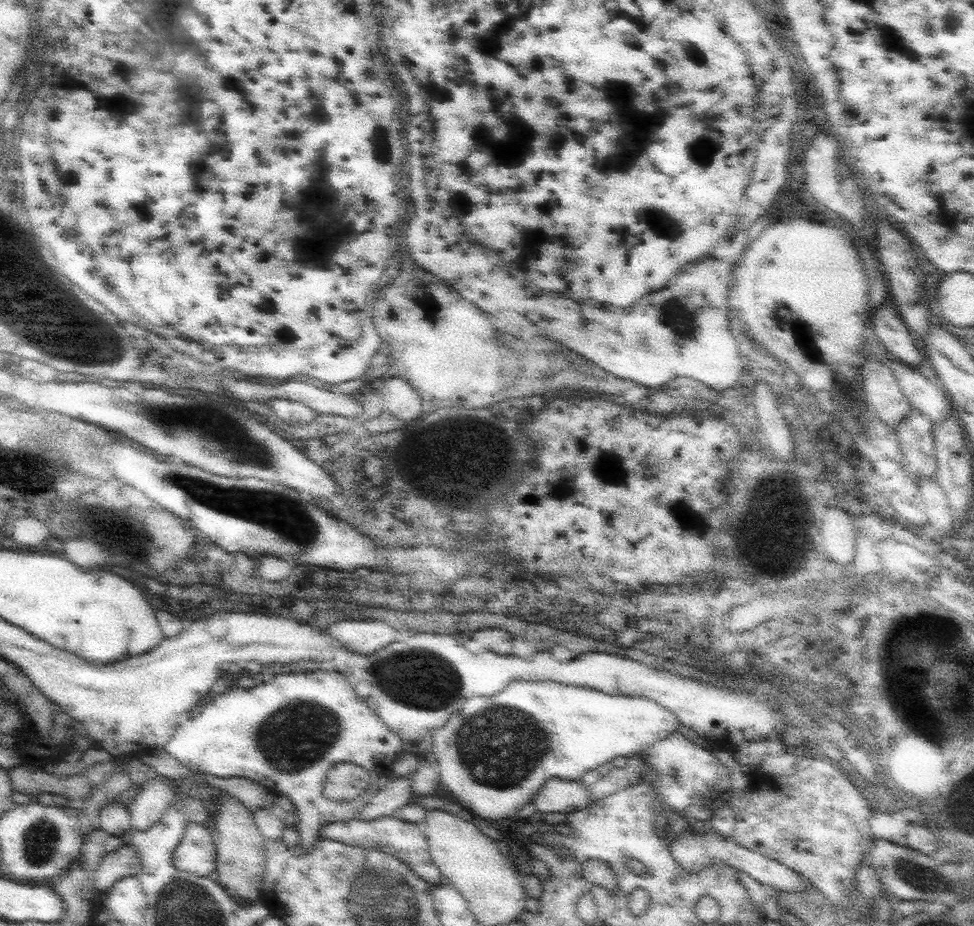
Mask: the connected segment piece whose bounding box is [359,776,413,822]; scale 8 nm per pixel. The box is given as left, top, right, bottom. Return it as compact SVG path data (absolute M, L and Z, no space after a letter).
M413 776L409 778L387 778L383 780L377 796L359 812L359 820L377 820L391 816L395 810L403 808L413 798Z

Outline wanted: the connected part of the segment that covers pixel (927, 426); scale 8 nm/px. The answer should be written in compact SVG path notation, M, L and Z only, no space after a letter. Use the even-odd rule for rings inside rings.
M911 408L909 414L895 428L897 446L903 458L915 472L923 476L933 476L937 472L933 434L931 434L933 426L935 424L925 414L921 414L917 408Z

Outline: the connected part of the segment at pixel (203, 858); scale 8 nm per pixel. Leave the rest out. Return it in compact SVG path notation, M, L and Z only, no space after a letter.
M187 824L185 834L173 852L173 868L177 872L207 876L209 872L215 872L215 860L217 846L211 826Z

